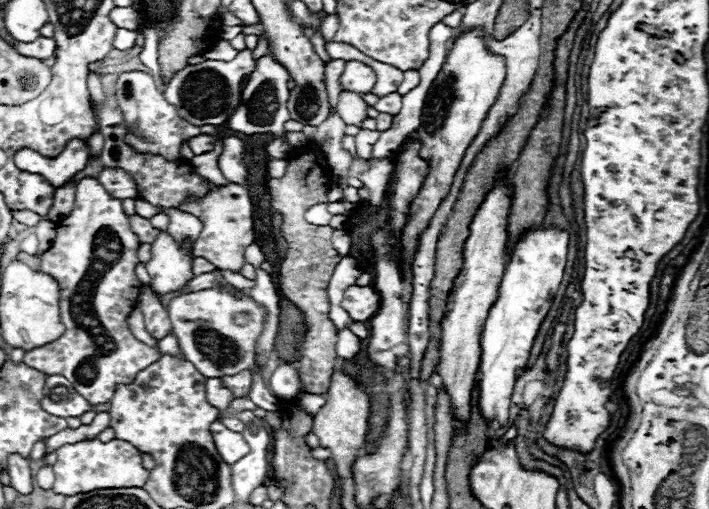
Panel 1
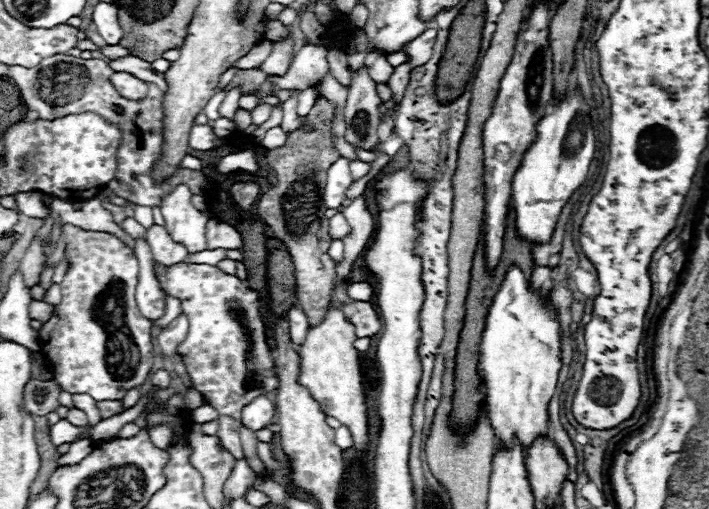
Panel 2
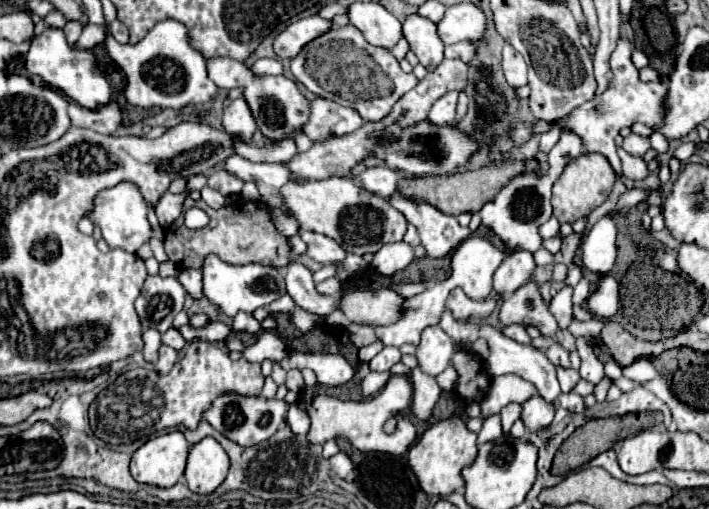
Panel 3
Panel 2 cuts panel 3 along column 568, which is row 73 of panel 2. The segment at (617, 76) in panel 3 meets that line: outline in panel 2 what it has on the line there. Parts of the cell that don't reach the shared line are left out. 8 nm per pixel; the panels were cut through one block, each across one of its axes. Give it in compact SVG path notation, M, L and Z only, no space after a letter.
M114 72L112 74L112 86L126 98L130 100L140 100L148 94L148 84L138 80L136 76L128 72Z

